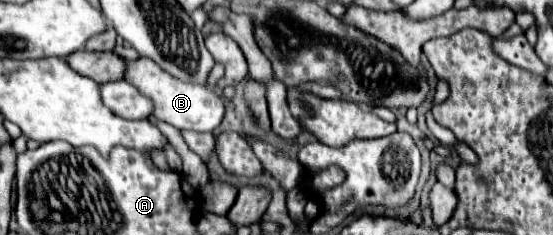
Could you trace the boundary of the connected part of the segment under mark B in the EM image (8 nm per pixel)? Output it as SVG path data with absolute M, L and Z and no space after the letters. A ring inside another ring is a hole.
M139 57L135 61L125 59L125 75L123 79L137 87L141 95L147 95L153 101L153 115L177 129L193 129L193 131L213 131L219 127L225 105L219 95L215 95L209 87L199 87L193 83L179 83L173 75L167 75L155 61L149 57Z

